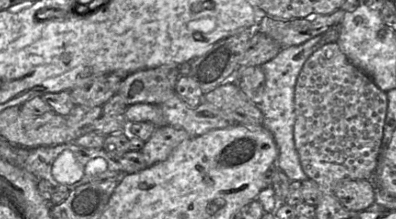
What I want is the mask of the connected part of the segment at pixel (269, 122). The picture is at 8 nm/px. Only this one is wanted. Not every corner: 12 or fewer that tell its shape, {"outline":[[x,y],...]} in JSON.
{"outline":[[330,29],[260,66],[258,104],[278,149],[276,167],[308,179],[294,143],[294,92],[305,61],[337,42]]}

